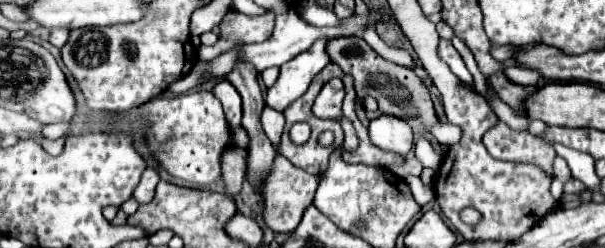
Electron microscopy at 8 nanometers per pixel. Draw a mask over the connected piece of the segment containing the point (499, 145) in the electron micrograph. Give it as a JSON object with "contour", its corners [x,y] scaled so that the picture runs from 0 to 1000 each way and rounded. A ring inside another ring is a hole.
{"contour":[[[821,484],[821,500],[808,516],[798,548],[798,581],[815,637],[884,661],[911,726],[917,718],[914,645],[921,637],[921,613],[911,589],[898,581],[898,565],[878,548],[874,532],[845,524],[831,484]]]}

